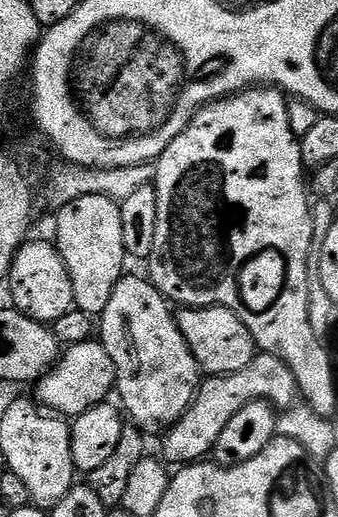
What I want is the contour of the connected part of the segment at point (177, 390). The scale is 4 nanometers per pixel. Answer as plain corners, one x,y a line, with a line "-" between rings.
127,273
124,274
123,278
117,281
117,289
113,289
113,297
109,297
109,305
105,305
102,316
98,320
97,331
100,336
103,334
103,336
101,336
103,347
109,353
109,357
113,357
113,365
115,366
115,385
117,388
117,396
119,395
120,399
118,399
118,402
121,404
126,418
144,433
150,433
150,431
159,431
158,433
163,433
166,432
168,427
172,427
173,424
187,412
189,405
194,401
196,393
199,392
201,372
199,370
199,362
193,357
193,353
189,349
189,345
181,333
178,318
173,314
173,311
171,315
171,310
173,310
172,304
164,299
162,293
151,284
150,278
142,278
143,279
138,279
137,276

